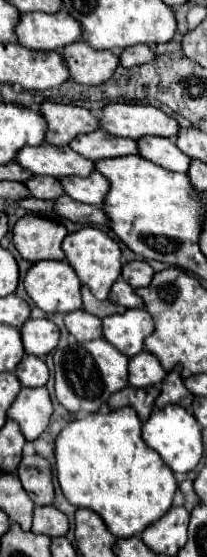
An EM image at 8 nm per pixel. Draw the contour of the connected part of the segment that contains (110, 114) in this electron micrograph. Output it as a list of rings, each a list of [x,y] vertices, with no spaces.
[[[109,103],[103,107],[99,121],[103,131],[129,139],[139,139],[143,135],[173,137],[179,129],[173,117],[153,105],[143,103]]]

